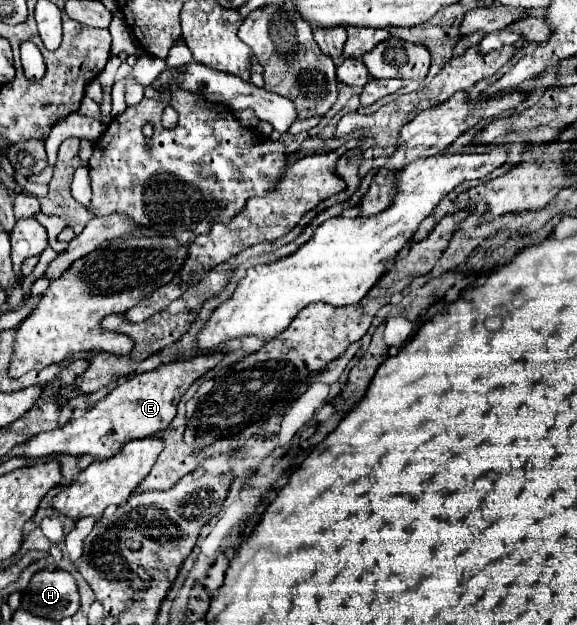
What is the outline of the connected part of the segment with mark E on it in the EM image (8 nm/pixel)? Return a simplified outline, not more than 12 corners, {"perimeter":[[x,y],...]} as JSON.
{"perimeter":[[224,354],[160,364],[86,416],[34,436],[24,456],[110,458],[156,436]]}

